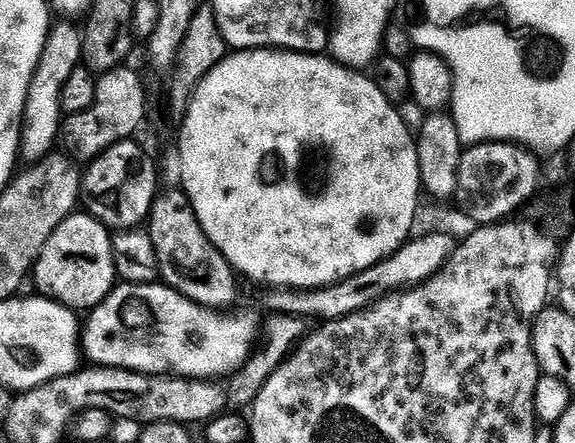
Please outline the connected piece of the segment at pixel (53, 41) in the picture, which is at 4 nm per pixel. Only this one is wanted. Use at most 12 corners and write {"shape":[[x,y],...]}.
{"shape":[[69,22],[50,29],[22,118],[20,159],[54,151],[64,84],[83,58]]}

